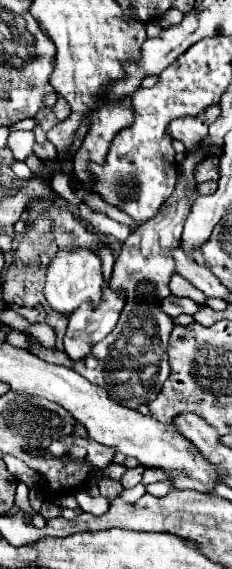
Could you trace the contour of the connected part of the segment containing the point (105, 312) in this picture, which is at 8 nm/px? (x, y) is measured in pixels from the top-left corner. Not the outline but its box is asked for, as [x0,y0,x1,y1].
[63,287,124,360]

